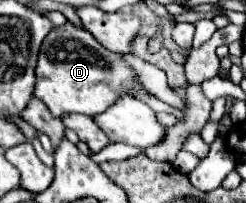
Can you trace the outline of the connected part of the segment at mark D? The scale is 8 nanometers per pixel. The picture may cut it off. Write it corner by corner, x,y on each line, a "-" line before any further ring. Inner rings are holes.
70,21
62,27
54,27
42,43
34,95
56,117
64,117
68,113
96,117
98,113
104,113
118,97
132,95
136,87
140,87
136,83
136,73
124,57
110,53
86,29
76,27
-
104,63
108,63
108,67
102,67

